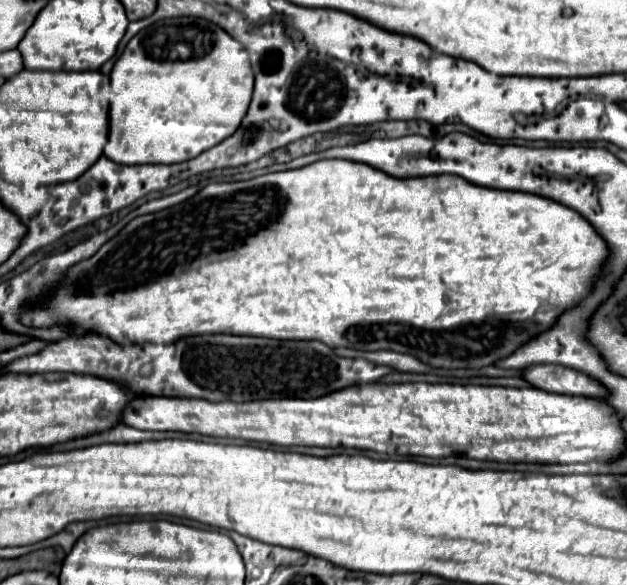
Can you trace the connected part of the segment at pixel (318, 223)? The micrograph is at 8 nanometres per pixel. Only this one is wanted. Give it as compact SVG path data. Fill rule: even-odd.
M322 159L300 169L268 173L248 181L210 183L192 199L176 207L132 219L116 237L104 243L104 247L92 259L88 259L88 263L80 263L80 267L72 269L68 283L64 283L60 293L56 293L56 299L52 299L52 307L48 311L32 311L32 315L24 315L22 321L30 327L72 323L78 327L76 335L100 331L102 335L112 335L112 339L118 343L172 343L184 335L202 333L232 333L272 339L320 339L328 347L352 347L362 351L390 349L408 353L432 367L480 369L506 359L522 345L530 343L544 331L550 331L562 313L578 307L592 293L596 281L604 275L608 259L610 249L602 235L594 231L594 227L582 215L578 215L578 211L568 209L554 199L520 191L486 189L472 185L458 175L396 179L364 163Z

